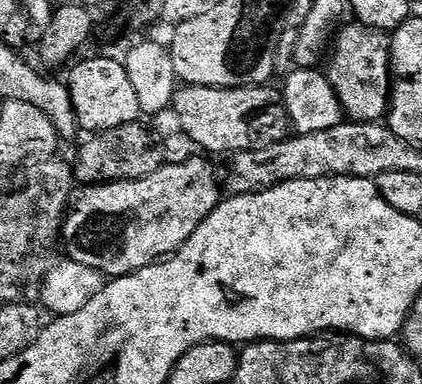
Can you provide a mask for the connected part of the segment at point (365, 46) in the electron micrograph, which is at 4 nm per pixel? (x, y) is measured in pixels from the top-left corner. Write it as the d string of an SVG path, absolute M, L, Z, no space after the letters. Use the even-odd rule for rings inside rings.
M346 24L339 29L329 51L324 73L349 121L382 122L390 109L391 35L385 30L353 25Z

